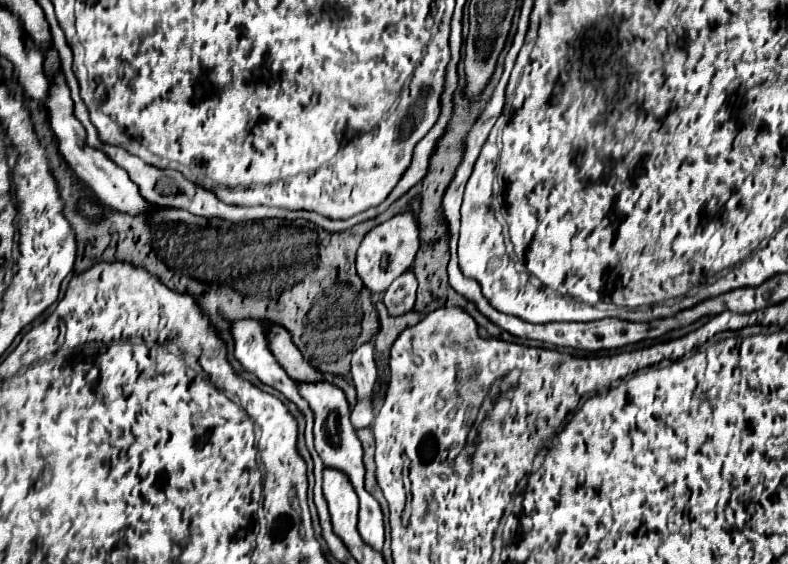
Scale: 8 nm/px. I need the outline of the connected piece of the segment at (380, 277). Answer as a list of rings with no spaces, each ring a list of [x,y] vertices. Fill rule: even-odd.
[[[413,212],[397,214],[391,220],[373,228],[365,236],[365,240],[361,242],[359,252],[357,252],[357,274],[371,292],[384,292],[391,282],[409,270],[414,262],[417,250],[419,250],[419,226],[417,226],[415,214]],[[383,256],[389,256],[389,264],[387,264],[385,270],[381,266]]]

